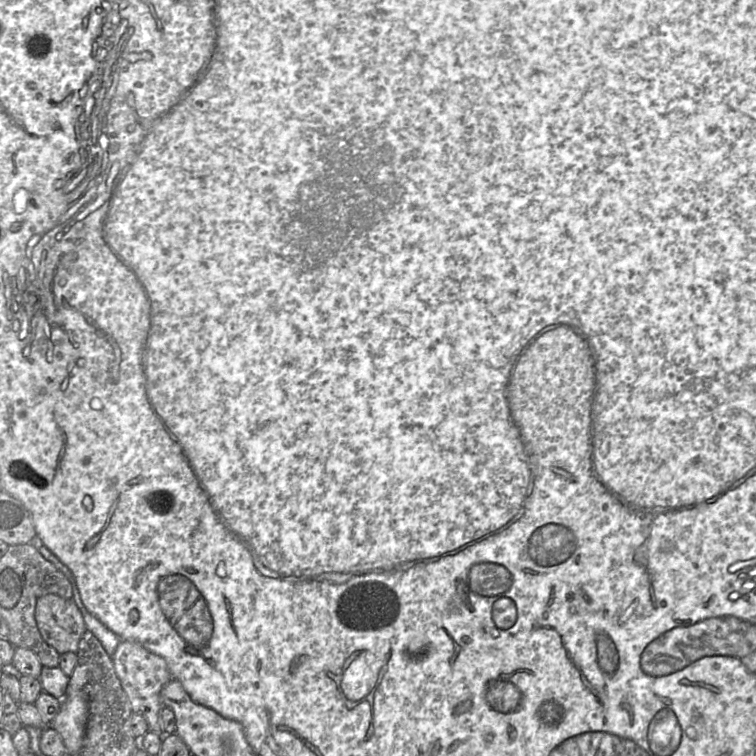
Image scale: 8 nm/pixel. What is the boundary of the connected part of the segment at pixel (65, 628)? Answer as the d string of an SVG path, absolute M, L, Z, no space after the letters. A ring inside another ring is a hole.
M46 594L37 599L35 620L43 640L60 655L76 653L87 630L74 599L56 594Z

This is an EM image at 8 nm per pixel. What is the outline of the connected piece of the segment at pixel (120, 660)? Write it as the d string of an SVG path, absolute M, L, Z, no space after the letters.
M128 640L120 641L111 660L121 686L130 701L132 712L139 713L145 718L149 731L163 737L160 717L163 704L160 693L162 688L172 679L165 660L140 644Z

